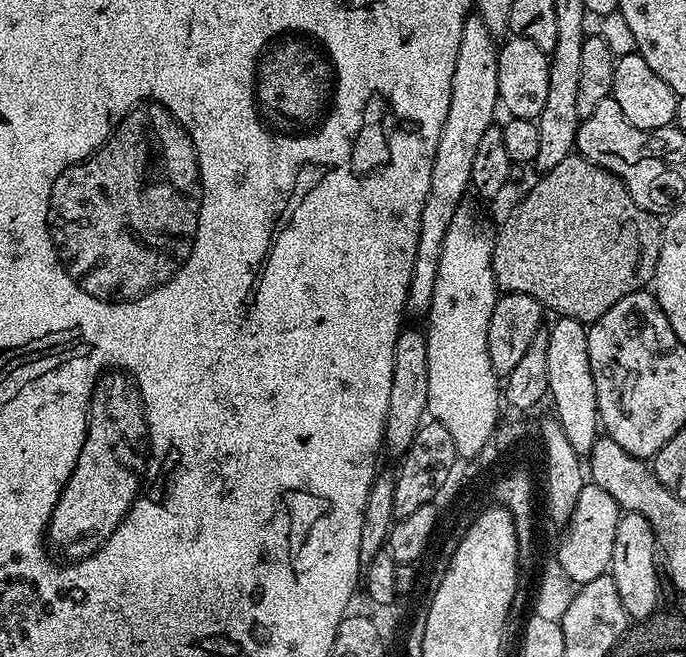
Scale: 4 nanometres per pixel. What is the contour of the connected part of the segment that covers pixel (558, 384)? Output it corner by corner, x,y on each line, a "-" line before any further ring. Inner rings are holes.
559,317
553,328
547,329
546,370
548,371
548,396
556,407
554,419
566,430
566,439
581,458
587,457
598,439
600,411
594,390
594,374
588,357
588,328
581,320

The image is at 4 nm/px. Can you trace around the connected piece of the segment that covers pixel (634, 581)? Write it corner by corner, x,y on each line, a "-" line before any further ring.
625,511
618,522
618,534
614,534
610,575
614,578
614,584
618,586
622,606
633,621
646,620
657,611
656,599
660,596
660,580
656,577
657,560
658,545
650,522
646,522
642,514

